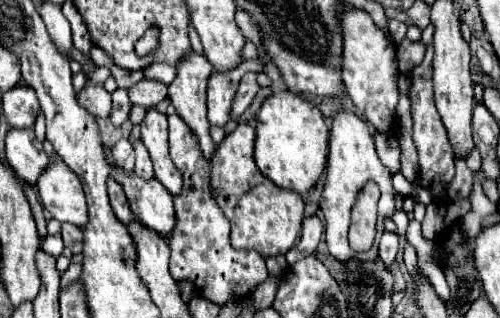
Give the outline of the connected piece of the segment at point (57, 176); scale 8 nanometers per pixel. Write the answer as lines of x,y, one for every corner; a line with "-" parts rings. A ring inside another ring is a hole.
53,162
51,168
41,174
37,190
45,210
49,210
55,220
85,228
89,222
85,192
79,178
69,170
65,162

